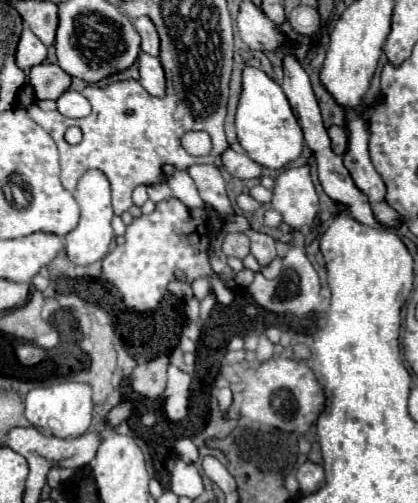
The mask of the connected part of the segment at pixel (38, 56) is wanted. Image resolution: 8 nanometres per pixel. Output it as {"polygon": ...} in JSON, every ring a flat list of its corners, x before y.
{"polygon":[[24,28,22,38,18,42,18,50,16,50,16,64,22,70,26,70,36,64,42,64,46,56,48,56,48,48,34,36,30,28]]}

